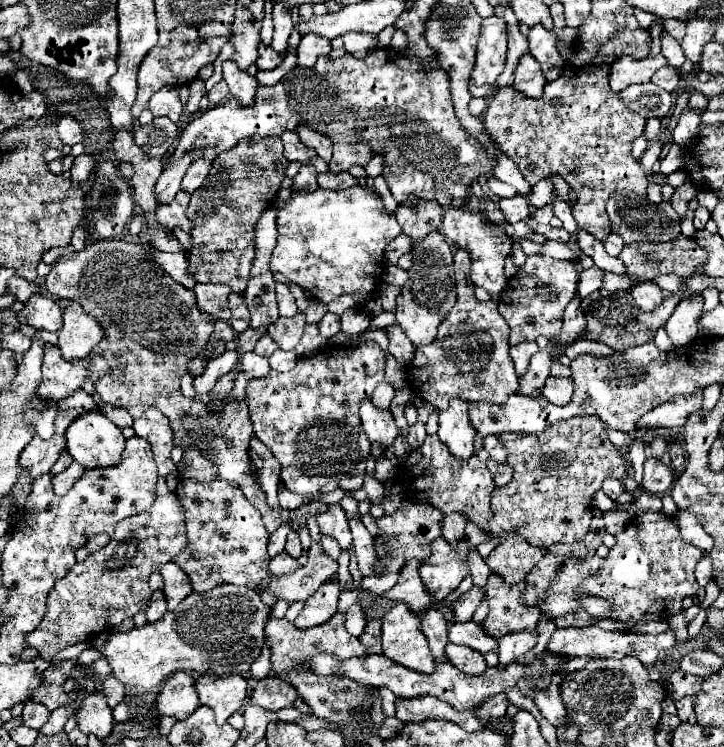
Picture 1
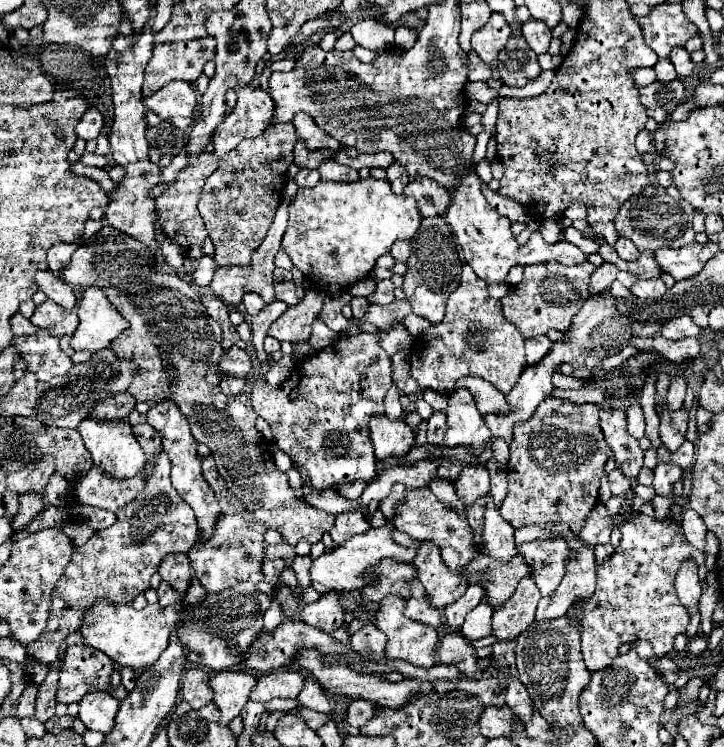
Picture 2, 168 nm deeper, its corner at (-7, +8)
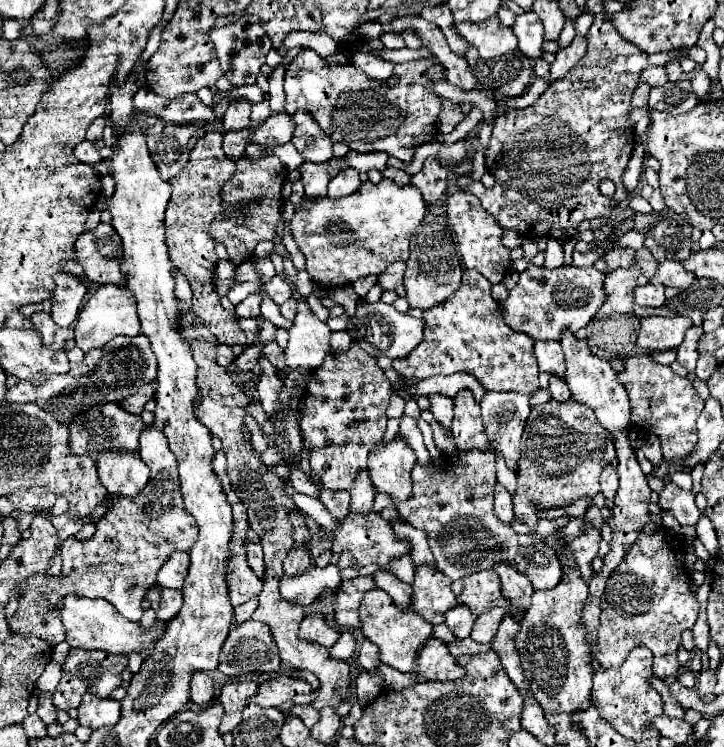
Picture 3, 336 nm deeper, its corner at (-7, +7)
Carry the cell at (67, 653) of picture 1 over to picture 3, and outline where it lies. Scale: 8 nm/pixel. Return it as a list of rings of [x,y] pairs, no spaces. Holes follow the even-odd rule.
[[[50,692],[40,694],[38,716],[42,718],[42,722],[44,722],[44,724],[52,724],[52,722],[56,722],[56,706],[52,704],[52,694],[50,694]]]

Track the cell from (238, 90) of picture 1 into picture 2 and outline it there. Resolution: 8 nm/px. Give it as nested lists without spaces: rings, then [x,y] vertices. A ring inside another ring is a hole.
[[[236,87],[238,103],[234,111],[216,127],[212,135],[214,155],[222,157],[232,151],[240,141],[262,135],[274,117],[274,101],[268,93],[248,87]]]

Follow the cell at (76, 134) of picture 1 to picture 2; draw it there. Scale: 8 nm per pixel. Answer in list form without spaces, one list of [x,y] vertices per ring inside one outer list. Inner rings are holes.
[[[88,109],[84,113],[84,117],[80,119],[80,123],[76,125],[76,133],[78,133],[78,137],[90,141],[90,139],[96,139],[100,135],[102,125],[104,125],[102,115],[96,109]]]

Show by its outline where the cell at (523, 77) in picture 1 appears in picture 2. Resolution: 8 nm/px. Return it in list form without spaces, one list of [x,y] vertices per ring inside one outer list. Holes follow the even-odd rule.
[[[516,29],[512,31],[504,51],[500,51],[498,55],[496,71],[498,71],[498,77],[504,81],[504,85],[510,85],[510,87],[524,87],[528,81],[540,75],[536,53],[524,41],[522,31],[516,31]]]

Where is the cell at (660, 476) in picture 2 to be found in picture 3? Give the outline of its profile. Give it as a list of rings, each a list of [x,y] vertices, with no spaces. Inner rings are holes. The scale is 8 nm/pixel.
[[[666,482],[664,490],[660,492],[660,508],[666,508],[672,512],[672,516],[682,526],[694,526],[700,518],[700,512],[694,504],[694,494],[678,488],[674,482]]]

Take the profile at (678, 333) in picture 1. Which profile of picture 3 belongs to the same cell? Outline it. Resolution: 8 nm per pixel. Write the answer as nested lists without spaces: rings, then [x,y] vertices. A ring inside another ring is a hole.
[[[650,316],[642,320],[640,332],[638,332],[638,350],[642,352],[664,352],[678,348],[684,340],[686,330],[692,326],[690,318],[684,316]]]

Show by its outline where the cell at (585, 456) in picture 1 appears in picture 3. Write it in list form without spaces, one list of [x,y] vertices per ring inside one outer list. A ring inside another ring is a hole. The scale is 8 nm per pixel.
[[[570,398],[534,406],[522,434],[522,458],[516,470],[518,486],[512,494],[514,520],[534,528],[540,512],[572,506],[580,498],[596,496],[600,492],[600,472],[612,464],[614,456],[612,434],[600,428],[594,412],[586,404]]]

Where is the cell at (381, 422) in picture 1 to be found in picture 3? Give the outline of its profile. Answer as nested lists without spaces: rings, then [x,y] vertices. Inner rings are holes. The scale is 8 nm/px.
[[[400,436],[390,442],[378,442],[368,456],[368,470],[374,488],[390,494],[396,504],[406,500],[412,492],[410,470],[414,464],[416,454]]]

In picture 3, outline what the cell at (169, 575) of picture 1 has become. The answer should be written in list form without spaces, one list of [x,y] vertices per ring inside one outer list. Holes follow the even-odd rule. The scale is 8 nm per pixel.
[[[174,552],[172,558],[168,558],[156,578],[156,584],[160,588],[176,588],[180,590],[184,584],[184,578],[188,574],[188,552]]]

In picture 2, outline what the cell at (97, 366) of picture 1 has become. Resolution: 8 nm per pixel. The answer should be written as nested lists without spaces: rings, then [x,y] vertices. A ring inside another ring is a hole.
[[[38,331],[34,335],[12,337],[10,345],[16,349],[16,357],[26,363],[26,369],[36,375],[38,381],[48,381],[54,375],[66,375],[72,367],[70,357],[60,349],[60,339]]]

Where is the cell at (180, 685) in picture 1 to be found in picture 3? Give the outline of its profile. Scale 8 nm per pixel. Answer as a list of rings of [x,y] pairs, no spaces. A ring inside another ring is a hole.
[[[196,672],[190,682],[190,700],[198,706],[208,706],[214,698],[214,680],[206,672]]]

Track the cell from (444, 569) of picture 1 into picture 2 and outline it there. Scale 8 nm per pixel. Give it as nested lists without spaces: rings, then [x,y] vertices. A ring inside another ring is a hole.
[[[424,541],[412,561],[418,571],[418,581],[424,585],[426,597],[434,609],[442,609],[456,599],[460,599],[466,591],[464,577],[460,573],[448,571],[444,561],[440,559],[440,549],[434,543]]]

